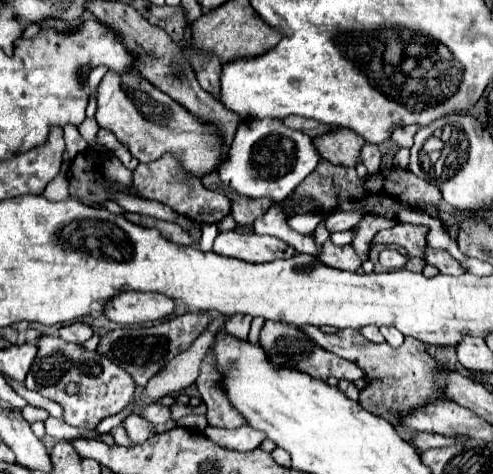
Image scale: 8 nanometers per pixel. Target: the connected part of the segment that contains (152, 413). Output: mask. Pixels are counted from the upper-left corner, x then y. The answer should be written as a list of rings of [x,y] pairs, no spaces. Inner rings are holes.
[[[149,404],[149,408],[141,408],[141,416],[149,420],[151,424],[163,424],[171,418],[169,406],[159,406],[159,404]]]

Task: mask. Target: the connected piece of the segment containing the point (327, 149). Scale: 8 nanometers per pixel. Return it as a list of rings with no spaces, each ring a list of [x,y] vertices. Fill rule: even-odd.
[[[337,128],[325,136],[313,138],[313,146],[321,158],[343,166],[355,166],[359,162],[359,150],[363,144],[365,140],[351,128]]]

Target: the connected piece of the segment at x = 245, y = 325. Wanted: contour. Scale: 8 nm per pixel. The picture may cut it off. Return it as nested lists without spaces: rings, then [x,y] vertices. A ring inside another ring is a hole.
[[[233,314],[233,316],[229,316],[229,320],[225,322],[225,330],[231,332],[233,336],[241,336],[241,338],[245,338],[247,332],[249,332],[249,324],[251,324],[251,318],[249,318],[249,316]]]

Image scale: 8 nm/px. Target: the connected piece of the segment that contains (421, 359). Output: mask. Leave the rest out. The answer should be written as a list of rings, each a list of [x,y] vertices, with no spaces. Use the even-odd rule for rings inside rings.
[[[299,326],[299,328],[301,328],[301,332],[305,330],[305,336],[309,336],[315,344],[321,344],[321,348],[325,348],[327,352],[337,354],[345,360],[351,360],[359,368],[363,368],[367,380],[371,380],[371,382],[379,380],[379,382],[373,382],[377,386],[367,386],[361,392],[359,404],[365,410],[387,418],[393,426],[397,426],[401,414],[407,414],[417,406],[423,406],[431,400],[441,398],[441,394],[437,392],[437,388],[431,380],[433,370],[439,364],[427,354],[425,344],[421,344],[419,340],[415,340],[411,336],[407,336],[399,348],[391,348],[389,344],[373,344],[373,342],[365,340],[361,336],[361,330],[357,330],[357,328],[355,330],[339,330],[339,334],[325,334],[315,326]]]

